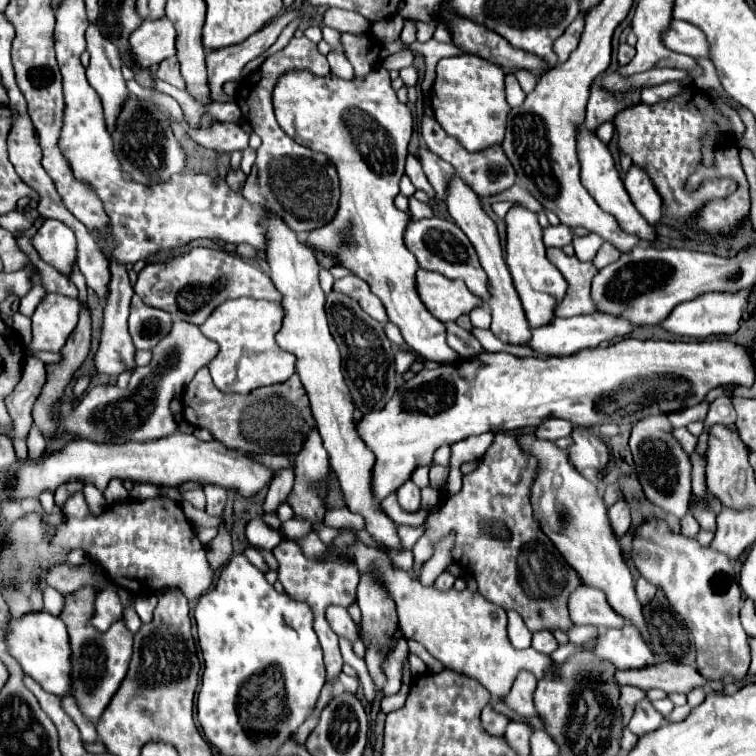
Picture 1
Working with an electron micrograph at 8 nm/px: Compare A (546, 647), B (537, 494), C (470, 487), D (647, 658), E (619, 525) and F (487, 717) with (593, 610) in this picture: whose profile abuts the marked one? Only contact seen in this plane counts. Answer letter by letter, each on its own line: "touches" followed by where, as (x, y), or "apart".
A: apart
B: touches (606, 601)
C: touches (567, 605)
D: touches (613, 627)
E: apart
F: apart

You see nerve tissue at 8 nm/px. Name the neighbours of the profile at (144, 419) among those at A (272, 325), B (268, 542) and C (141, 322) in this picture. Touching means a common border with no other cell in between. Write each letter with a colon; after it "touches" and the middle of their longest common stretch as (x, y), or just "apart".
A: touches (211, 341)
B: apart
C: touches (163, 336)

